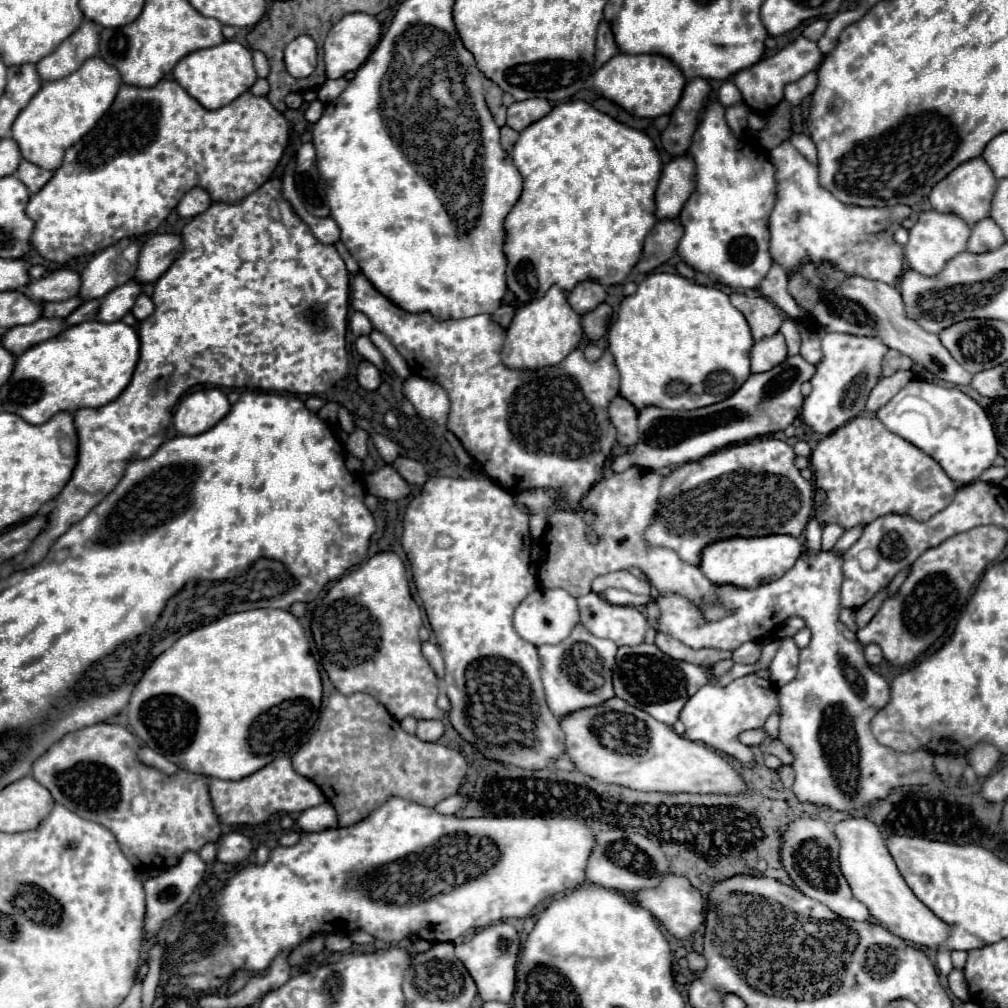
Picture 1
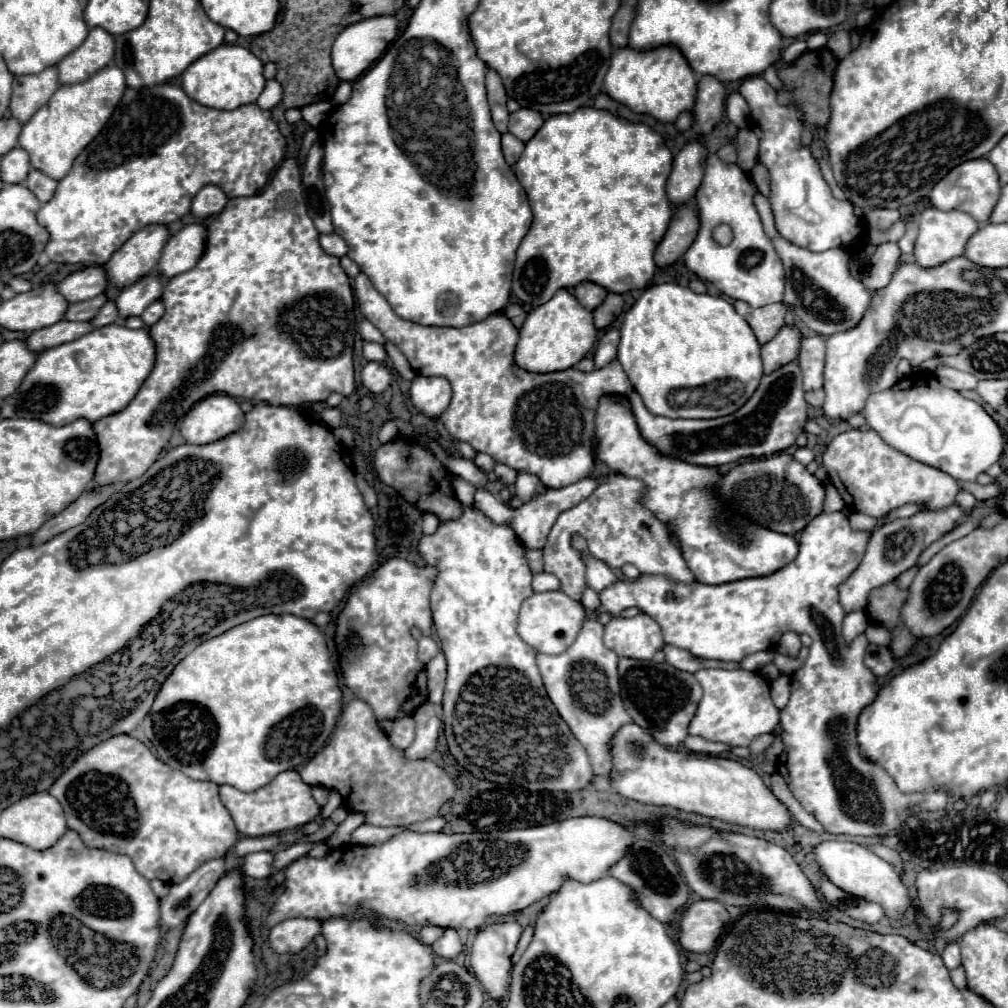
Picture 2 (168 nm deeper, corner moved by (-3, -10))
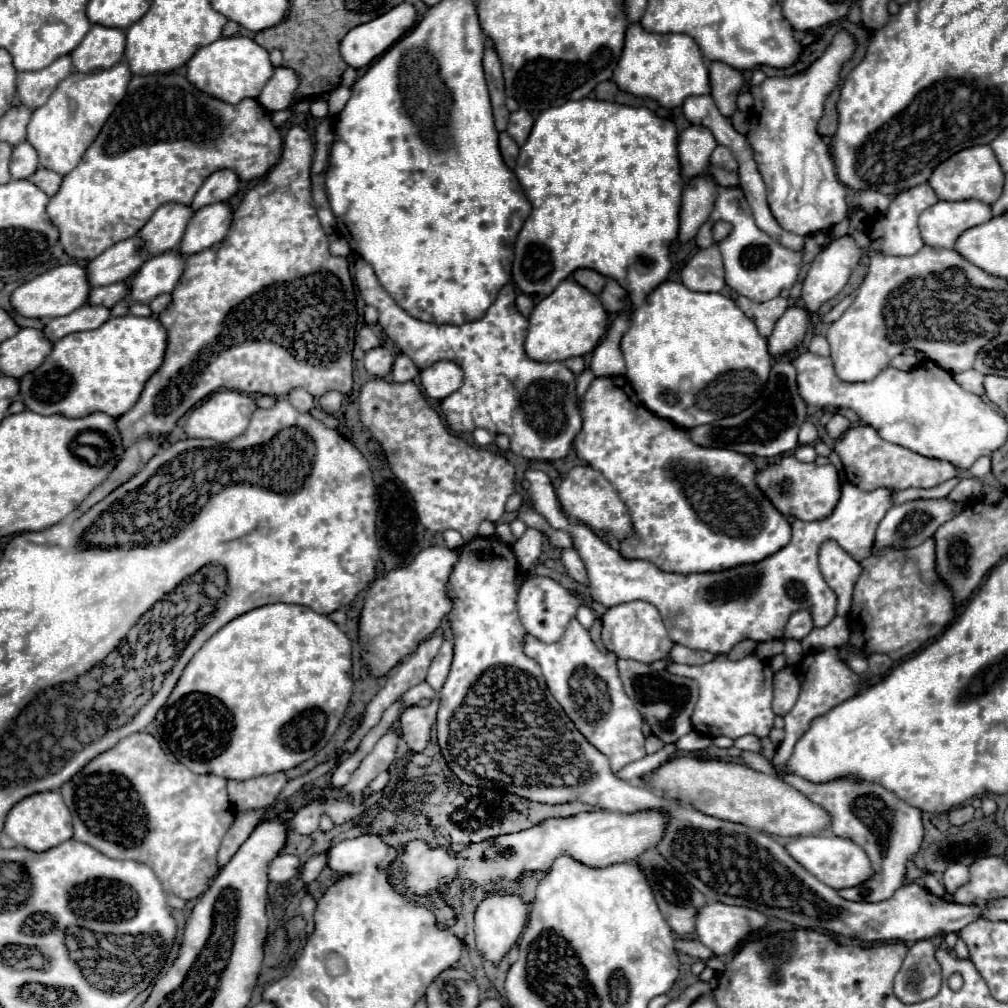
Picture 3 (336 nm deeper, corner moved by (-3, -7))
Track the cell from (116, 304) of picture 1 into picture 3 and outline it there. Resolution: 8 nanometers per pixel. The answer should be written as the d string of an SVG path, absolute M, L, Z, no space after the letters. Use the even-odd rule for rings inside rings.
M165 252L149 258L131 278L129 296L137 304L149 304L159 294L171 292L181 278L185 258L179 252Z

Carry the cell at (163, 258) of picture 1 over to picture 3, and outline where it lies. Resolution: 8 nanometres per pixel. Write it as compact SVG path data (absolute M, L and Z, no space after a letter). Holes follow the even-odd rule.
M225 202L209 204L197 210L187 224L183 240L179 244L179 252L183 256L189 256L189 254L203 252L205 248L211 248L213 244L217 244L217 240L225 238L231 218L233 212Z

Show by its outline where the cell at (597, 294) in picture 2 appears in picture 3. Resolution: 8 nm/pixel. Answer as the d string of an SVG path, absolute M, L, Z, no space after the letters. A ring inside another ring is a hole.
M577 270L573 274L573 280L579 282L583 288L587 288L593 294L601 294L601 290L603 290L603 286L607 282L605 276L601 276L599 272L593 272L593 270Z

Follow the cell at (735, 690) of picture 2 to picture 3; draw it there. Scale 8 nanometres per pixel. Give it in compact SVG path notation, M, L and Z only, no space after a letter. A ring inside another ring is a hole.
M753 654L737 662L727 660L727 656L717 656L713 662L703 666L683 666L671 662L667 670L677 676L693 678L699 684L699 700L693 712L693 728L697 732L711 738L727 736L733 740L745 734L755 734L759 738L769 736L775 714L771 710L773 672L767 662L757 660Z

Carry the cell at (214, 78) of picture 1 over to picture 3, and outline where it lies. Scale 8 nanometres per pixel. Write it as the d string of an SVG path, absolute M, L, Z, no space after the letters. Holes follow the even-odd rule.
M245 36L219 38L213 44L199 48L187 62L187 80L201 92L227 104L237 104L243 98L257 98L269 76L273 76L273 66L267 50Z

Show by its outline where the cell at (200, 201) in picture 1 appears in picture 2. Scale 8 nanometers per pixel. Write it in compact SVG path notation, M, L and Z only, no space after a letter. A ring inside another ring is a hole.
M205 185L191 203L191 213L195 217L213 217L223 211L227 203L227 195L217 185Z

